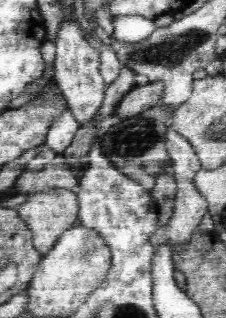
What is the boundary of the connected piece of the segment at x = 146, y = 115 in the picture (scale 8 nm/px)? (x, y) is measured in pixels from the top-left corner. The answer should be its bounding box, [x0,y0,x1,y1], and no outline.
[102,104,172,191]

